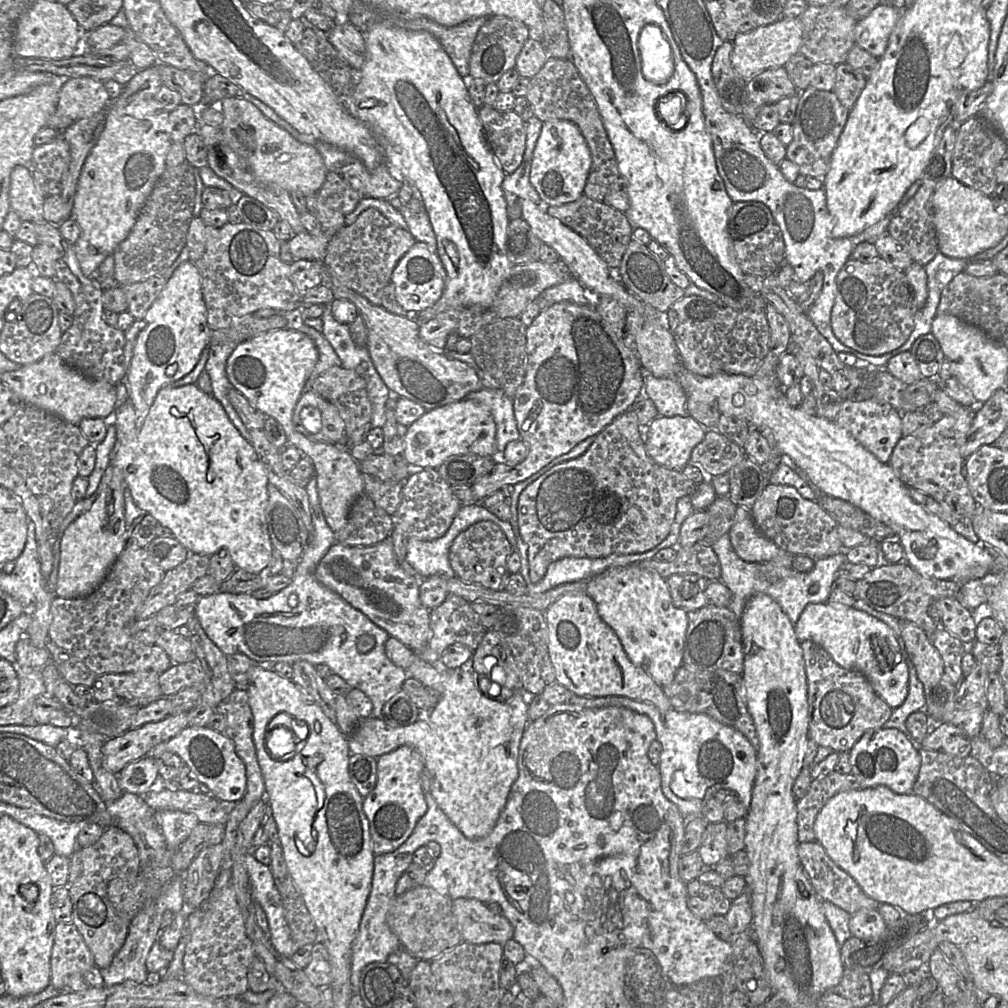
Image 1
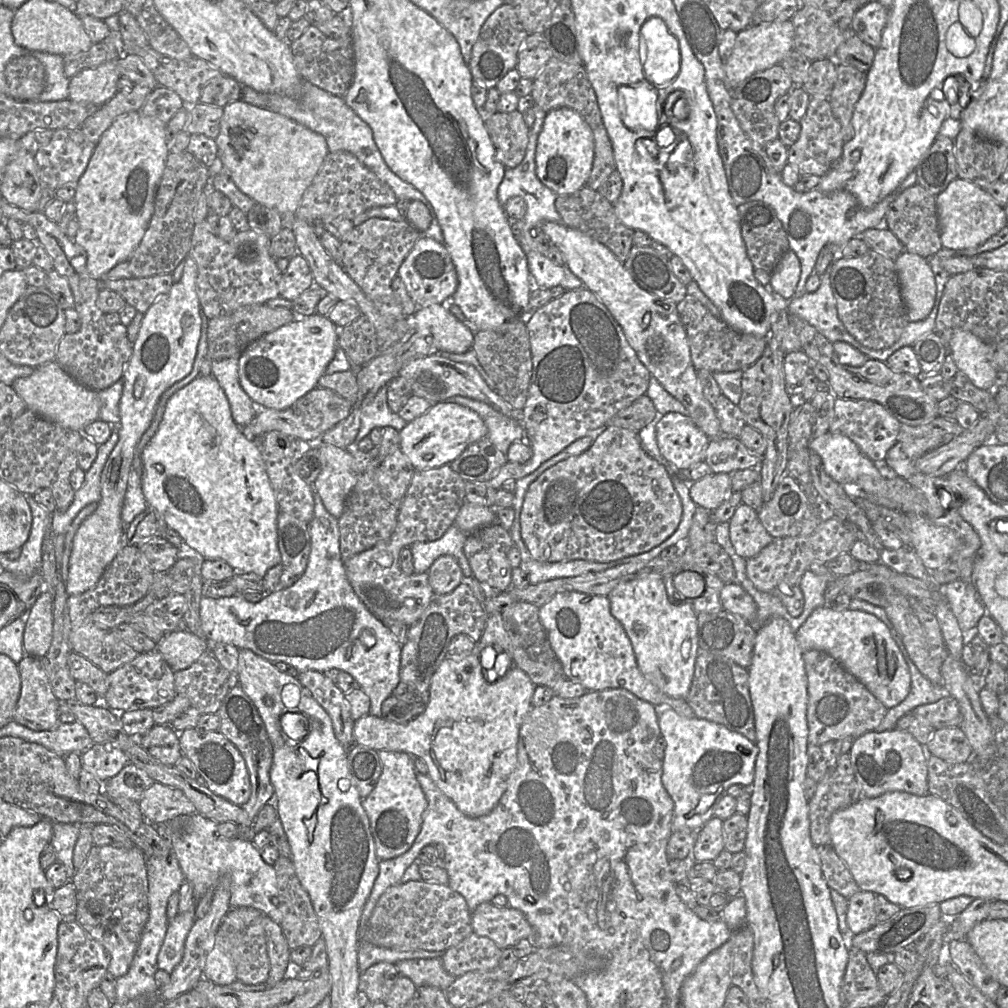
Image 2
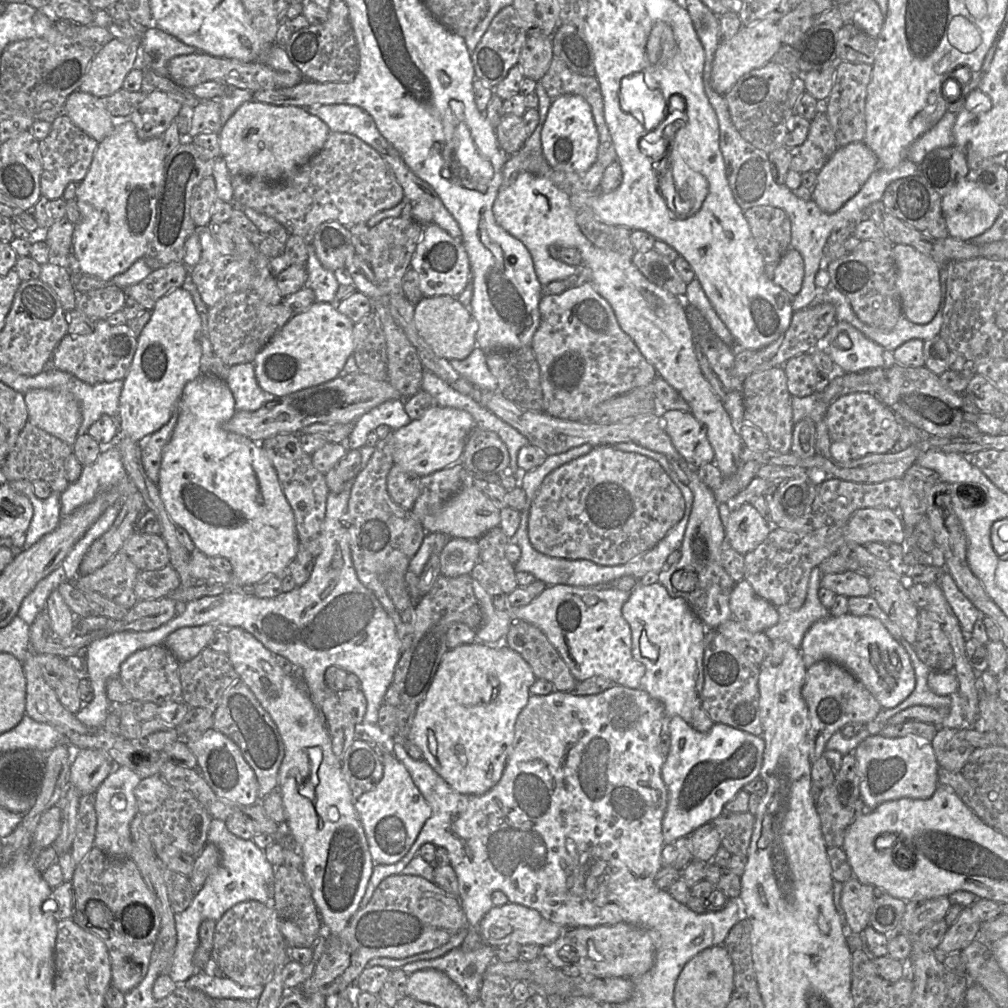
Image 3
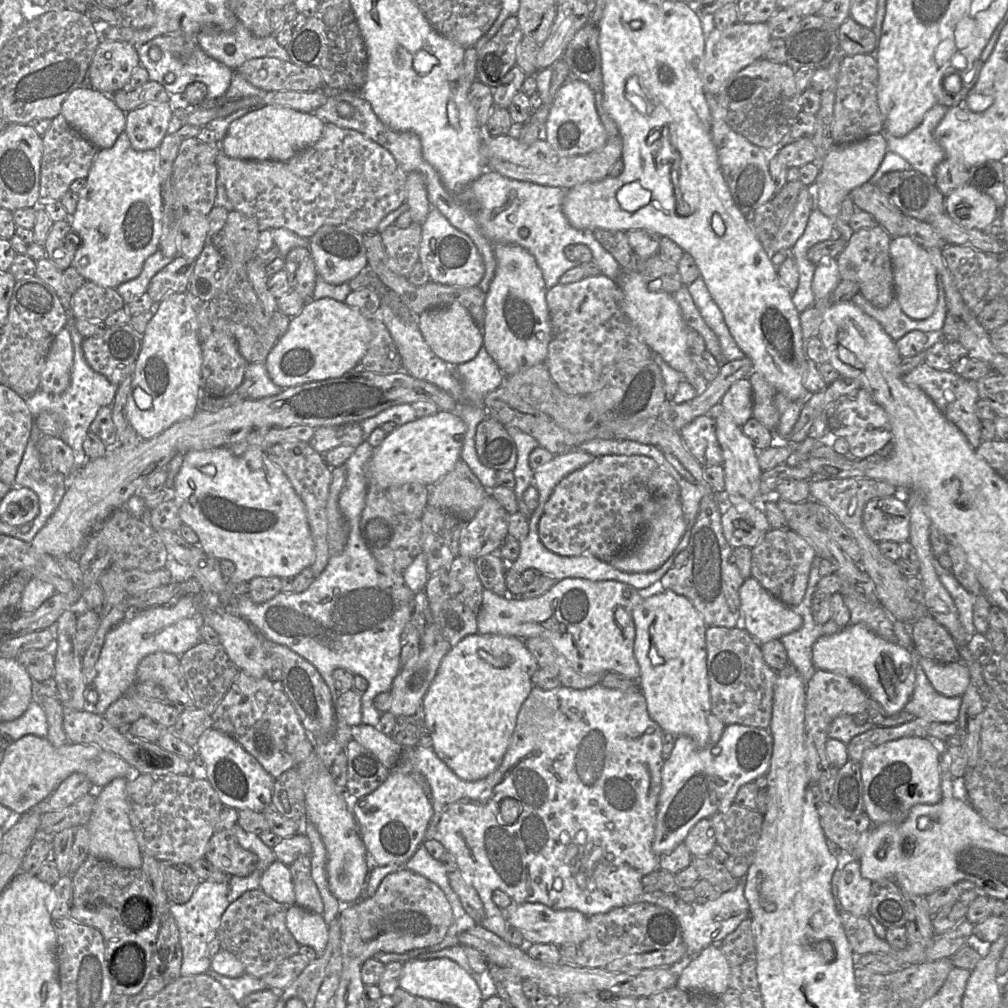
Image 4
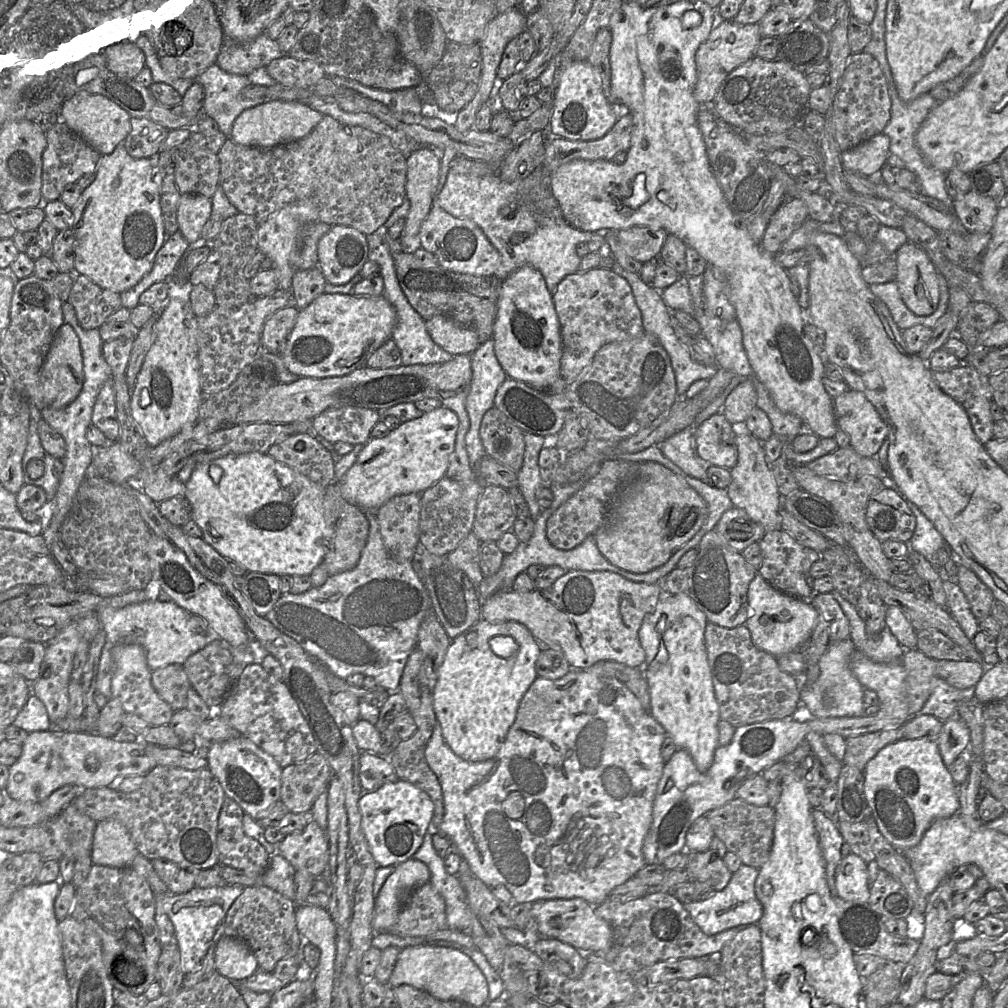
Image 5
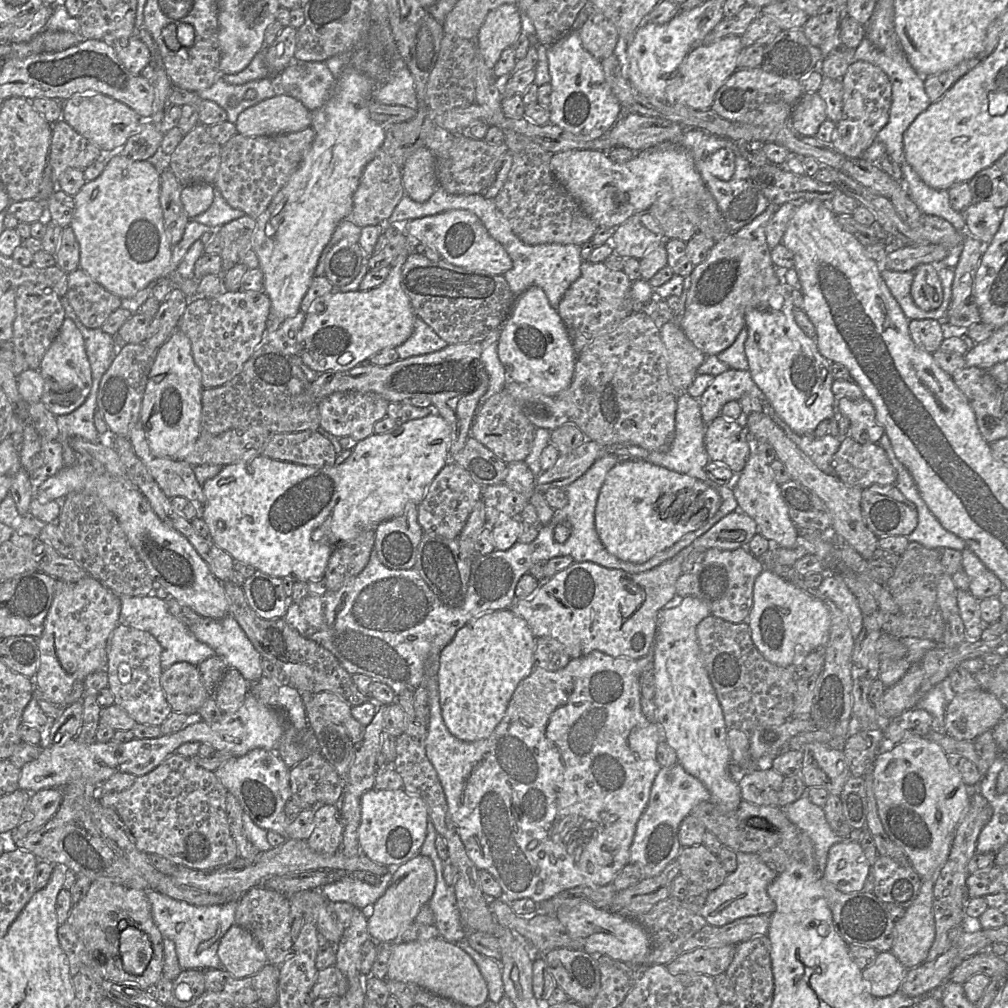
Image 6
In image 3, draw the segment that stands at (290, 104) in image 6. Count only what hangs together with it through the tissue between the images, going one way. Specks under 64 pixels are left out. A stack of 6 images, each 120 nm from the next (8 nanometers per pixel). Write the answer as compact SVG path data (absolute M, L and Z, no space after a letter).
M255 100L242 104L219 131L220 156L231 174L280 182L292 176L324 146L329 127L306 108Z

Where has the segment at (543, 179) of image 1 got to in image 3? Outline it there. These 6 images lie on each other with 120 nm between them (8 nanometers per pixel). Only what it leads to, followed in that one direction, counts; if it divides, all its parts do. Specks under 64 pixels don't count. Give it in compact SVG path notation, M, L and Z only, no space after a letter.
M562 95L552 101L541 132L542 154L553 168L586 172L597 160L599 134L591 106L580 95Z

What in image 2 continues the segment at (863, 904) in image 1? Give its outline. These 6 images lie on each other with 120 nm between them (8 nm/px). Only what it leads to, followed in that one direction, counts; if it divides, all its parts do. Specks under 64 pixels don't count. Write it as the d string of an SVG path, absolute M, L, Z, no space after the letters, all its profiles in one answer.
M820 845L816 847L821 861L823 877L830 889L849 899L860 889L845 862L838 856L833 846Z

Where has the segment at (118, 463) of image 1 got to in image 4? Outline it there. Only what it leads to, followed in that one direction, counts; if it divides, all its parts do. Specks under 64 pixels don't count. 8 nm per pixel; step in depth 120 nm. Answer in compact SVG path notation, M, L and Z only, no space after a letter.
M217 447L217 448L212 448L212 449L207 449L207 450L199 450L199 451L194 450L194 451L189 451L189 452L185 453L181 468L175 477L173 492L171 493L169 498L173 498L173 500L175 501L175 503L178 507L179 515L180 515L180 518L181 518L183 524L190 526L195 531L195 533L198 535L199 546L203 549L203 551L207 555L209 555L210 557L216 558L218 560L223 560L223 559L230 560L235 564L235 567L236 567L235 572L233 573L233 575L229 579L227 579L228 580L228 586L232 589L232 594L233 594L233 587L235 587L237 584L239 584L241 582L248 582L249 583L250 580L252 580L253 578L258 577L258 576L279 577L279 578L295 577L303 569L305 569L307 567L311 567L311 565L313 564L313 562L315 560L315 545L314 545L314 541L313 541L311 531L309 528L309 524L307 521L307 516L306 516L306 511L305 511L304 505L303 505L302 501L300 500L300 498L295 493L290 481L288 480L288 478L284 474L284 472L276 464L274 464L270 460L270 458L268 457L267 453L260 448L250 447L249 449L244 451L241 455L234 455L229 447Z

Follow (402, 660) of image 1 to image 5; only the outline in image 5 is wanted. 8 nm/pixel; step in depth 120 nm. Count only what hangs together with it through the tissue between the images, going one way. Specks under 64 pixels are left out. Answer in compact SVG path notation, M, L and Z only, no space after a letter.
M482 618L451 640L439 668L432 695L434 712L442 735L458 757L470 763L481 763L496 755L517 717L523 696L537 677L536 661L541 646L530 630L521 623L490 623Z

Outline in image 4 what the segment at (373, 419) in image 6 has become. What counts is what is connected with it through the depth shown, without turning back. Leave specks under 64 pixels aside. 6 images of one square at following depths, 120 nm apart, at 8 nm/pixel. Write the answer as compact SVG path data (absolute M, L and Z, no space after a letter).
M349 423L340 426L320 426L315 429L314 435L308 442L320 454L341 446L359 446L364 441L360 423Z

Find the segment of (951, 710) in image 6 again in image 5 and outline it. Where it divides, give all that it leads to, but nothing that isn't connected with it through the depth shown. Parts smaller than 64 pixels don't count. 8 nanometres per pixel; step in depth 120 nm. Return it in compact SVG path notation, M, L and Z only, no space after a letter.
M954 714L943 724L937 746L947 768L970 744L970 730L966 723Z

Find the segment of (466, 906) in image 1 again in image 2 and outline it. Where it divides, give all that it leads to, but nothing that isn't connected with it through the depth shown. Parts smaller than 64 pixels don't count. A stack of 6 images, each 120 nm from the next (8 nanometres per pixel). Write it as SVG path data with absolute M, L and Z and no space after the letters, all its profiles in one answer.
M484 902L471 913L472 932L492 940L501 950L513 947L523 939L532 939L534 930L525 915L511 906L496 906L492 902Z

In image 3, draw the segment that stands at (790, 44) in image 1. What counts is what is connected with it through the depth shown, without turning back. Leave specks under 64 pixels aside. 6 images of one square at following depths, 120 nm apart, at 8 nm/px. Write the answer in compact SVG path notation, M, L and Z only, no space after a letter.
M758 21L752 25L742 25L731 39L719 44L714 54L711 72L713 89L718 94L725 95L744 74L770 62L782 44L781 32L775 21Z

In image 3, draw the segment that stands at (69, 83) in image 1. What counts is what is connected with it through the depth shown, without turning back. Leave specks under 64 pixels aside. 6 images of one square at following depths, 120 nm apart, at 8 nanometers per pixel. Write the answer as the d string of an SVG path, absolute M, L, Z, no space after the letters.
M141 35L124 40L113 38L103 44L90 62L78 90L98 98L120 90L127 74L140 66L140 45Z

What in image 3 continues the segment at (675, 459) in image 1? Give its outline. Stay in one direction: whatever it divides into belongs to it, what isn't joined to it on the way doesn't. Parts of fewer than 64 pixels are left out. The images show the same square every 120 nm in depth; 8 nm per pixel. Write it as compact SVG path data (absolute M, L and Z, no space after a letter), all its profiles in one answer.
M668 410L661 420L673 446L689 464L699 467L714 462L706 428L690 412Z

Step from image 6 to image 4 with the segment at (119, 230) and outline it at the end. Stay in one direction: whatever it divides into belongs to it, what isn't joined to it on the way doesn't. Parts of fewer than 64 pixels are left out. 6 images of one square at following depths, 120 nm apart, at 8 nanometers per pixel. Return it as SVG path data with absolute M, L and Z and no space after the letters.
M125 130L112 147L97 151L85 186L78 193L76 210L70 217L72 232L77 235L72 266L86 281L102 287L117 288L137 277L145 260L159 249L162 218L162 181L159 165L158 149L135 150Z

